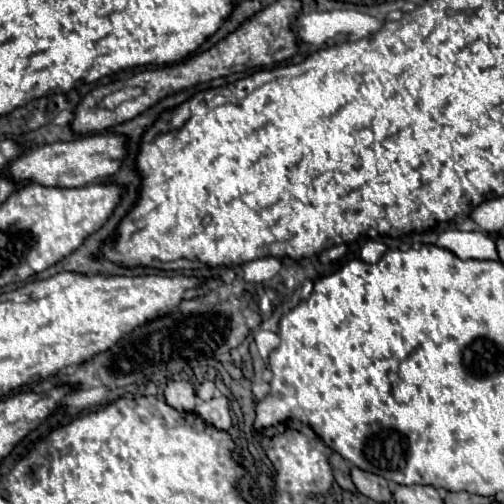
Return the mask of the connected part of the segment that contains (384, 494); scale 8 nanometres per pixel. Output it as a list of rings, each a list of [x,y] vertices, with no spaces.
[[[352,467],[350,475],[352,475],[352,481],[354,481],[356,489],[362,495],[366,495],[366,497],[370,497],[370,499],[374,499],[378,503],[388,503],[392,499],[390,485],[388,485],[388,481],[384,477],[368,473],[368,471],[362,471],[358,467]]]

